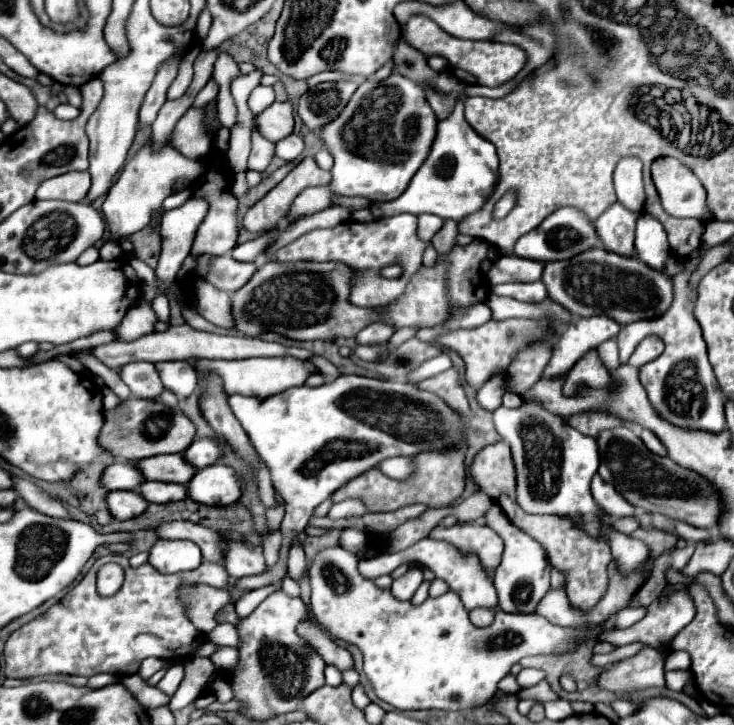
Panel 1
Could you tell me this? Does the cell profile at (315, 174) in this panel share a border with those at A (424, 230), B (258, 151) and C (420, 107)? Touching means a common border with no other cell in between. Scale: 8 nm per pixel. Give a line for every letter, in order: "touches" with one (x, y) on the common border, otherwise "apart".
A: apart
B: apart
C: touches (306, 188)

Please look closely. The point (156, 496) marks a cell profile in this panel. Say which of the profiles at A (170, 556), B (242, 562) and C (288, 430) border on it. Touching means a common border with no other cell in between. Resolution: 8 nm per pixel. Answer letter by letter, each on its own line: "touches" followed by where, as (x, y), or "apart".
A: apart
B: apart
C: apart

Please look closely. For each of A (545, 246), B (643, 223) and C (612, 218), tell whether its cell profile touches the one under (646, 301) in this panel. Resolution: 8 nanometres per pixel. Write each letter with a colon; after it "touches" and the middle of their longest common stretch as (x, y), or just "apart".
A: touches (573, 256)
B: touches (649, 265)
C: touches (617, 253)

